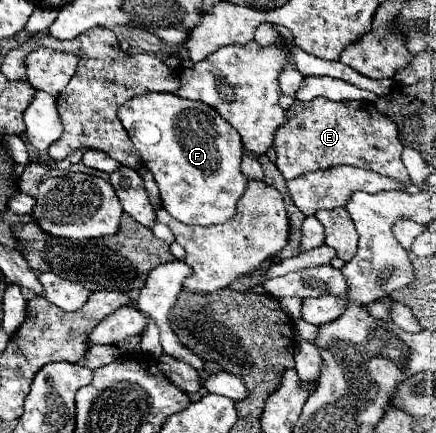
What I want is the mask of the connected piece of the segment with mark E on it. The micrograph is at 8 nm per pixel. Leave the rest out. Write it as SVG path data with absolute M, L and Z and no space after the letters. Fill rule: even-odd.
M317 97L309 103L295 101L287 109L287 123L275 135L277 167L285 179L297 179L305 173L331 169L337 165L355 165L389 175L409 183L407 169L401 161L403 145L397 137L397 125L381 115L367 101L329 101Z

